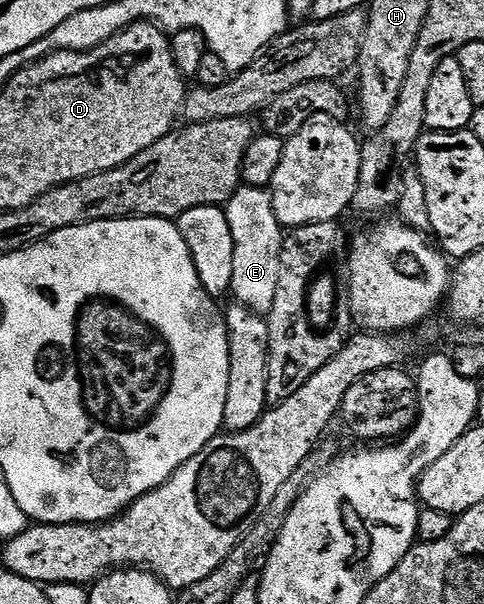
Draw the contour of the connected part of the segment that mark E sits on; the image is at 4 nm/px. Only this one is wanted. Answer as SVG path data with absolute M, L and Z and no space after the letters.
M239 187L224 206L228 227L232 230L233 299L259 314L268 314L276 302L276 286L280 282L280 254L284 225L276 218L272 198L265 188Z

